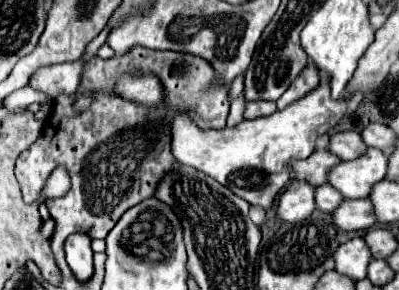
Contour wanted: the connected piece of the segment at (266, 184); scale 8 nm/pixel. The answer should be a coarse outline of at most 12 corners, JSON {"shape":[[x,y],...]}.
{"shape":[[328,84],[272,116],[170,122],[180,164],[270,210],[290,162],[346,114]]}

